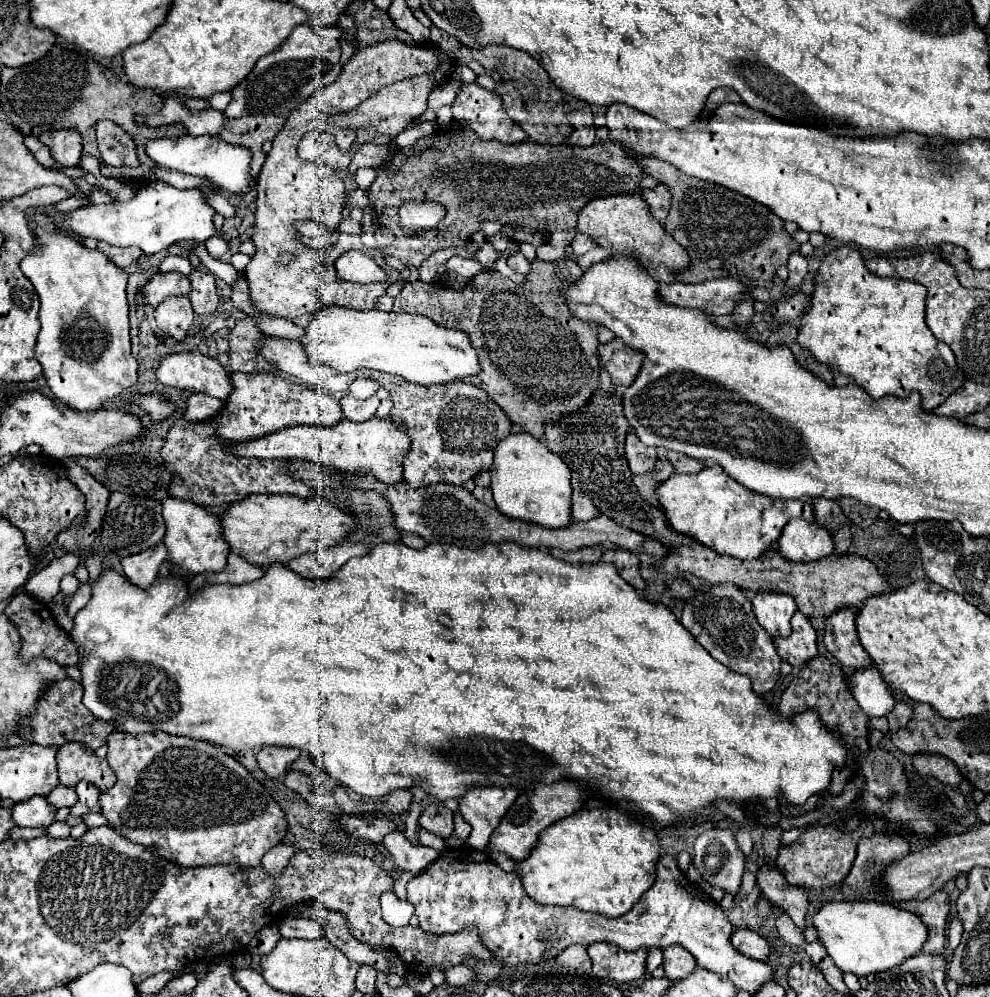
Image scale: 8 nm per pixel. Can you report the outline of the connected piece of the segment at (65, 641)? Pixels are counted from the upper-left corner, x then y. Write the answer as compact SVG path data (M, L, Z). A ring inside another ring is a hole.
M20 591L20 593L16 593L10 599L10 603L4 609L4 613L16 623L16 627L18 627L18 631L22 635L22 649L20 649L20 659L22 661L30 661L32 657L44 655L44 657L56 659L61 665L77 666L79 662L78 647L74 645L72 637L56 623L54 615L52 615L52 611L48 607L48 603L44 603L44 601L40 601L40 599L32 597L32 595L28 595L26 591Z

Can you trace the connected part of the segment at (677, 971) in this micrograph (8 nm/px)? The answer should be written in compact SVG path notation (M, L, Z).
M670 945L664 949L664 971L672 981L680 981L692 971L696 971L696 959L680 945Z

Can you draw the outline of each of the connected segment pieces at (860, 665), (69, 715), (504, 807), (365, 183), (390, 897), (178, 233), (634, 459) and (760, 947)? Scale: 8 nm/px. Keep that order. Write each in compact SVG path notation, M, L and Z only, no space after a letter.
M844 607L826 619L824 645L826 649L848 669L866 669L872 665L868 653L862 649L856 627L854 627L856 609Z
M64 679L48 687L44 697L38 701L36 715L22 719L18 725L18 733L26 741L36 741L38 745L64 745L68 741L82 741L86 747L96 751L98 747L106 745L108 735L114 733L114 727L110 723L104 723L102 719L94 719L94 715L84 707L82 703L84 687L78 681Z
M474 787L460 797L458 811L462 811L464 821L472 827L466 845L474 849L486 849L492 831L498 827L516 795L518 791L514 787Z
M360 168L356 171L355 181L359 188L367 190L376 178L376 171L372 168Z
M394 891L384 893L380 897L380 905L382 905L382 917L386 917L388 925L396 925L396 927L408 925L410 917L414 915L414 905L394 895Z
M154 181L154 183L144 185L136 193L136 197L126 203L114 201L114 203L106 203L106 205L86 205L86 207L78 207L78 209L64 213L64 229L72 235L94 237L98 241L106 241L116 247L140 247L144 253L152 255L152 253L168 249L174 241L180 241L180 239L196 239L198 243L204 243L208 237L214 237L217 230L212 224L212 215L214 215L214 209L210 205L206 205L206 201L198 189L180 191L168 183Z
M628 431L628 435L626 435L626 459L628 459L632 473L642 475L642 473L648 473L654 469L656 449L646 447L644 443L640 443L640 439L632 431Z
M740 927L732 933L732 945L746 957L750 959L758 959L758 961L766 961L770 947L768 941L764 937L760 937L756 931Z

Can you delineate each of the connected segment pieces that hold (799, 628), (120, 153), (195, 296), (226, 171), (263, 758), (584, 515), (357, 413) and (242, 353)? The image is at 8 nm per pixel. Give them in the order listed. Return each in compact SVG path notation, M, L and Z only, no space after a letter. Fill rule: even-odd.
M800 611L792 617L792 633L786 639L774 639L778 655L788 661L792 667L802 667L808 659L818 655L816 645L816 631L810 625L806 615L800 615Z
M109 120L96 124L98 151L108 167L138 167L136 143L122 128Z
M192 269L188 275L192 291L188 295L192 309L196 315L208 315L214 313L218 307L218 291L216 291L216 279L212 273L202 269Z
M182 135L182 137L164 137L164 139L154 139L146 143L146 153L160 165L168 169L176 169L186 175L198 175L206 181L210 181L214 187L228 195L244 197L248 191L254 189L256 179L250 173L250 161L252 153L242 147L242 145L230 145L224 143L218 137L202 135L202 137L192 137L192 135Z
M260 747L256 751L256 761L258 767L268 775L268 777L280 777L284 775L292 763L298 759L300 749L284 749L284 747Z
M574 489L574 493L572 493L572 515L576 521L590 521L590 519L598 517L600 511L592 503L592 499L588 499L588 495L584 495L584 491Z
M346 395L340 399L340 407L344 411L344 417L350 421L368 421L370 417L374 417L376 409L378 409L378 395L372 395L372 399L356 399L352 395Z
M244 315L242 319L236 321L234 329L228 335L230 369L244 371L244 373L266 371L266 373L278 374L286 379L291 378L292 375L282 373L280 367L274 365L270 359L260 359L260 355L256 355L256 339L260 339L260 335L262 335L262 331L252 315Z

